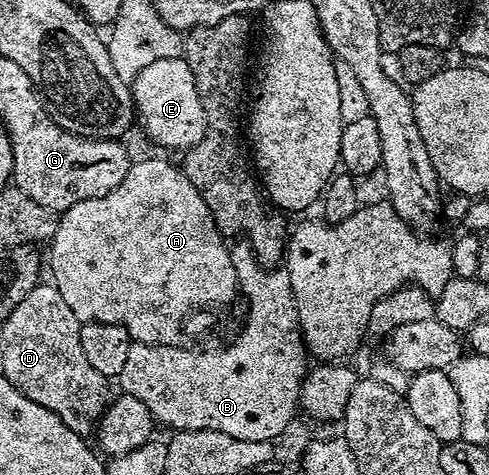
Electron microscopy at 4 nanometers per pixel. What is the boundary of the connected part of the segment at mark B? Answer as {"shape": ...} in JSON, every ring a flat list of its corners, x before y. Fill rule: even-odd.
{"shape":[[235,244,232,252,244,298,244,326,236,343,225,351,193,357,133,342,128,347,120,389,146,404,154,421,163,421,170,431,207,429,224,431,236,439,273,442,289,427,294,412,299,412,308,354,302,343,290,274,285,268,263,265,249,244]]}

